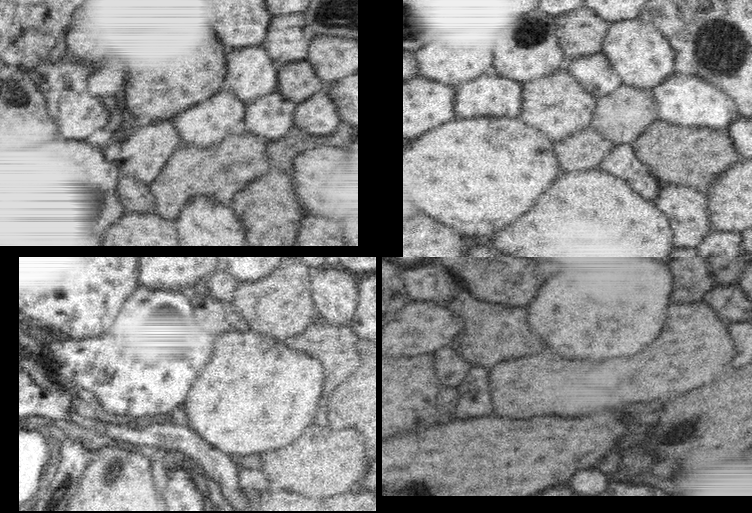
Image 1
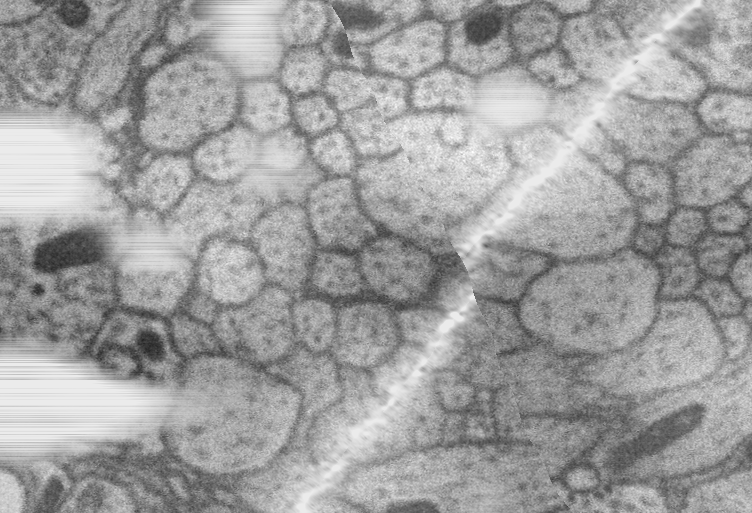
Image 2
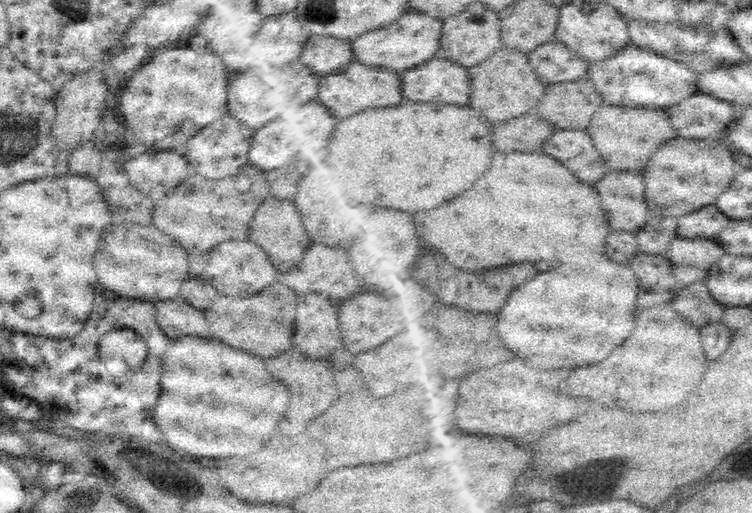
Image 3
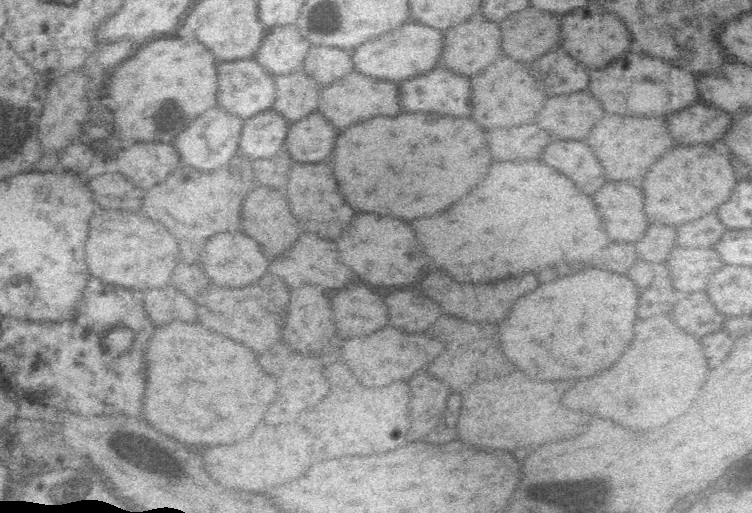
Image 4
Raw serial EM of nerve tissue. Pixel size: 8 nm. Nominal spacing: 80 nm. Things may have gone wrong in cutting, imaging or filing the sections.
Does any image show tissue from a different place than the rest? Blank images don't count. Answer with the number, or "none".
none

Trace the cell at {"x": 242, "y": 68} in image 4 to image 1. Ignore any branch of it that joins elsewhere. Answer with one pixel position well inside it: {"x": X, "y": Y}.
{"x": 250, "y": 74}

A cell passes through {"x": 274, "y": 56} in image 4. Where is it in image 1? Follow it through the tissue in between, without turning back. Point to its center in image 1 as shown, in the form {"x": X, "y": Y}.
{"x": 287, "y": 38}

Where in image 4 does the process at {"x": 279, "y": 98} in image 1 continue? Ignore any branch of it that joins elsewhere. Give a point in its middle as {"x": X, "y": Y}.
{"x": 263, "y": 136}

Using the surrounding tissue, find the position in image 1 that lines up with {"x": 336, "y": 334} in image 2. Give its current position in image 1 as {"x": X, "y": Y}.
{"x": 354, "y": 309}

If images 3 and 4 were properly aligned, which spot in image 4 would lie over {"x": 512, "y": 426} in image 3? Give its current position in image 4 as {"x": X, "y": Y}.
{"x": 518, "y": 437}

